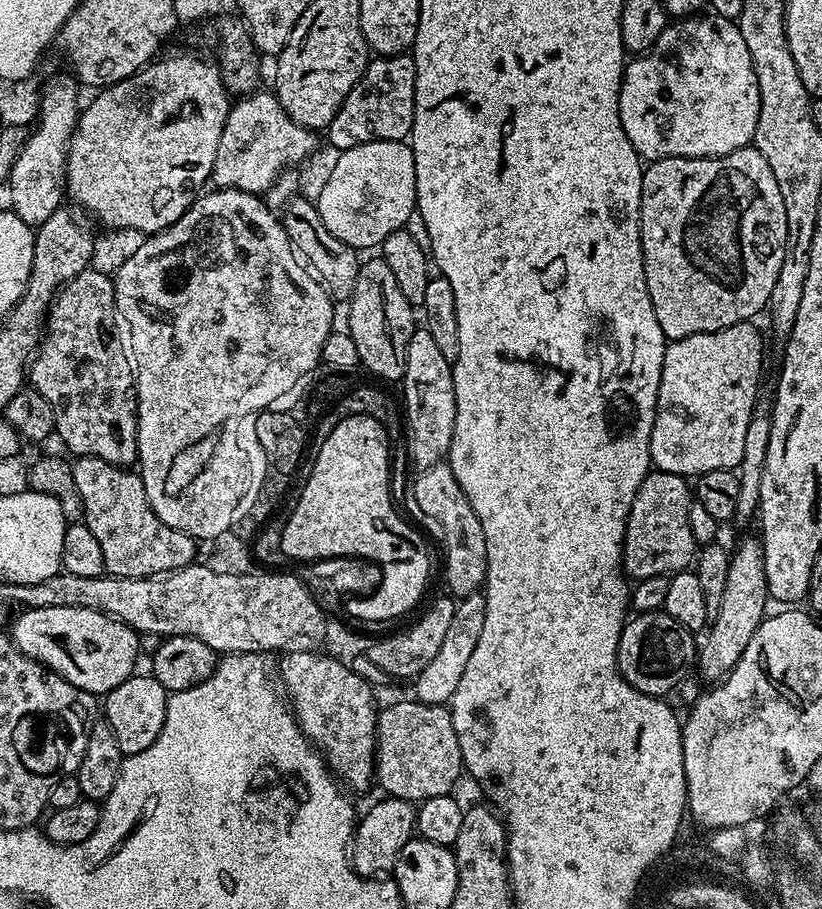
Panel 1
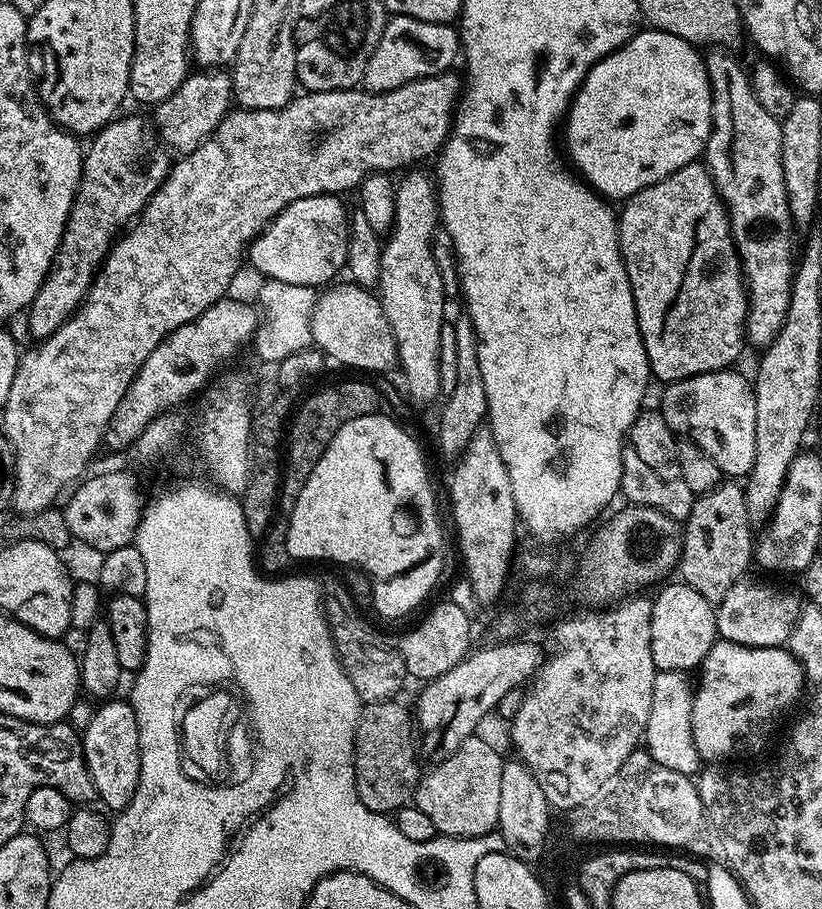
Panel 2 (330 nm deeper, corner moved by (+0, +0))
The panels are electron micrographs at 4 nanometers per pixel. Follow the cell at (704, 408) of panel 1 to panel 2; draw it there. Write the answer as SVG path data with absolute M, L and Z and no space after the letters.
M736 371L707 372L694 378L673 380L665 387L668 389L658 404L658 411L666 418L673 433L686 434L687 439L702 446L728 478L747 477L754 466L756 394L753 381Z

